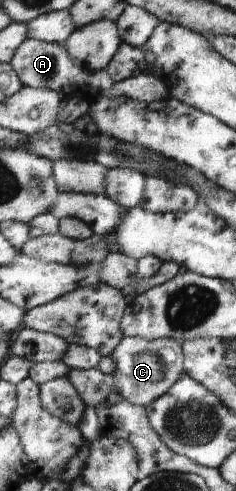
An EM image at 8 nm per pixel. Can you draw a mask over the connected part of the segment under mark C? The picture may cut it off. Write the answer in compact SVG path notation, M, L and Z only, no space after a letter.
M127 337L109 355L115 363L113 376L122 400L146 407L152 400L164 395L173 383L183 375L183 349L181 343L172 338L145 340Z

